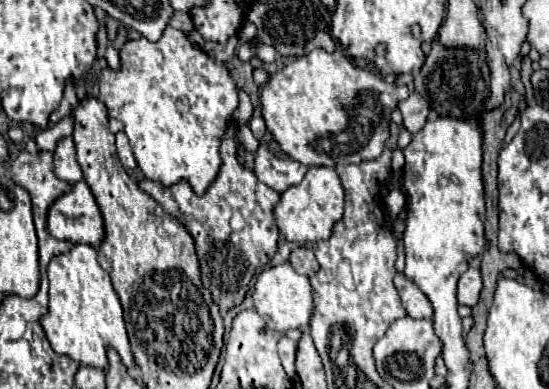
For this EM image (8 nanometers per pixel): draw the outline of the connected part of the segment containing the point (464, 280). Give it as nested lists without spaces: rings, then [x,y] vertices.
[[[468,268],[460,280],[458,280],[458,302],[466,304],[466,306],[474,306],[478,302],[482,290],[482,276],[480,270],[476,268]]]

